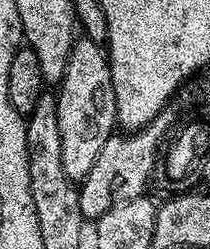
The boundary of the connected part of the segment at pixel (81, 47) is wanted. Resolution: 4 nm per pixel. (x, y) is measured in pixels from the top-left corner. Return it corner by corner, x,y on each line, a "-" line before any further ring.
81,36
72,45
72,54
68,56
64,78
58,83
56,114
58,131
62,135
62,167
66,167
66,175
70,180
82,182
86,175
90,175
90,167
94,167
98,151
102,151
106,139
114,135
118,125
116,96
112,86
112,68
108,65
108,55
89,37

